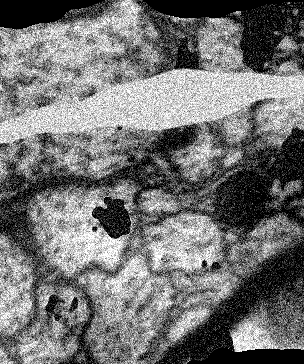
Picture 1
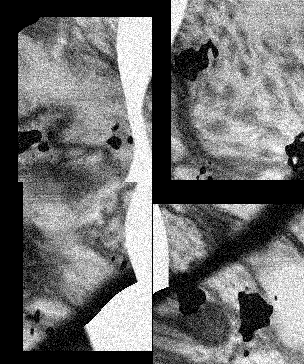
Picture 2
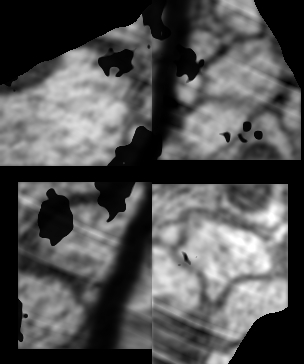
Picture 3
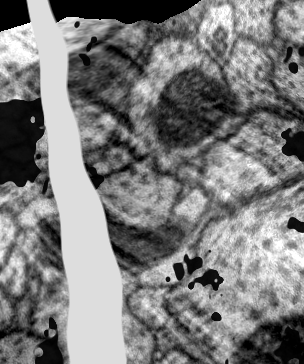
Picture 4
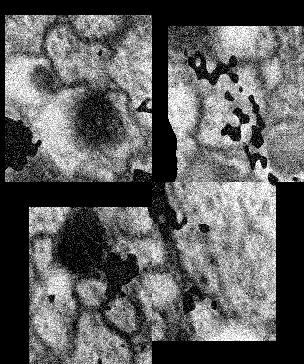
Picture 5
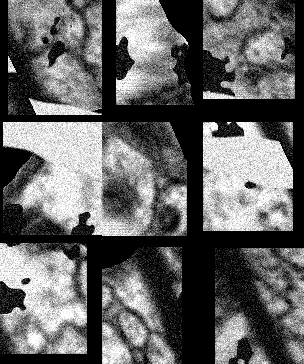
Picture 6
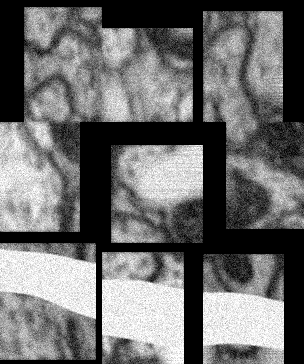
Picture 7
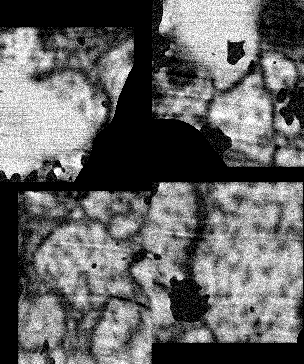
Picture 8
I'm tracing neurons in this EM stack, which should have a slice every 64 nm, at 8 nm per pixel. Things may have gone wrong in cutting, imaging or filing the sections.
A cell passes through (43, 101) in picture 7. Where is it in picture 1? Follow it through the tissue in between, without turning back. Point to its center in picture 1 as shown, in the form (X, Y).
(197, 162)

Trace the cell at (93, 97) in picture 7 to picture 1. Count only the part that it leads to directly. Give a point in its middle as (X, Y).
(227, 48)

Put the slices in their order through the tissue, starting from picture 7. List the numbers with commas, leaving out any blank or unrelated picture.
7, 4, 2, 5, 6, 3, 8, 1

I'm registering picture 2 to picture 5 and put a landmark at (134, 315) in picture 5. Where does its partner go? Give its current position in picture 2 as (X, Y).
(298, 251)

